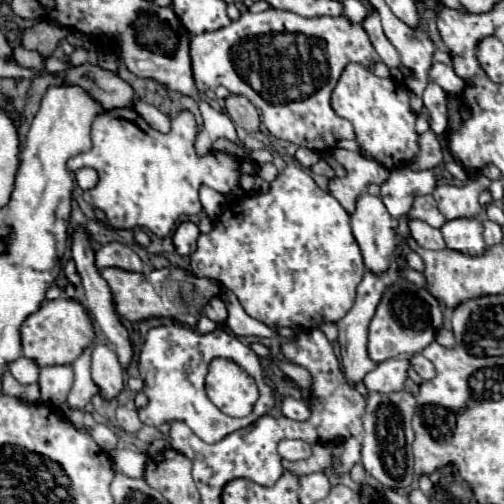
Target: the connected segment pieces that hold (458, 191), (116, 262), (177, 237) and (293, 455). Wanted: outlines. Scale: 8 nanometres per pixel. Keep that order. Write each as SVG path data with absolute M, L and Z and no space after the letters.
M484 175L466 183L464 187L452 187L452 185L438 185L434 189L434 199L438 203L440 213L446 219L456 217L476 217L480 213L478 195L490 185L490 179Z
M122 243L102 245L96 251L96 267L98 269L118 267L118 269L124 269L124 271L134 271L134 273L144 271L144 263L140 261L140 257L130 247L122 245Z
M184 221L174 231L174 245L180 255L190 255L196 251L196 239L200 235L200 229L194 221Z
M284 439L278 445L278 453L282 459L288 461L298 461L298 459L308 459L312 455L312 449L306 441L300 439Z

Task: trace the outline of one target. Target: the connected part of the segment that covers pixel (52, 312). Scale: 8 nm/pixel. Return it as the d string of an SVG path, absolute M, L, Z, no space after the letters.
M74 299L44 301L36 313L22 323L22 355L38 367L72 365L80 353L94 343L94 331L82 305Z

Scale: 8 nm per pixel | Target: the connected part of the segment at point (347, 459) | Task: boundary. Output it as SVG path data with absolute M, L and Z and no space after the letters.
M348 437L344 441L344 453L340 457L340 471L342 473L348 473L352 469L354 463L360 461L360 441L356 437Z

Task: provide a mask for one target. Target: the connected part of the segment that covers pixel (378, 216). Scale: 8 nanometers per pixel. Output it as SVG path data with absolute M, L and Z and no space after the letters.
M368 193L360 195L356 201L356 211L352 213L352 233L360 245L364 265L368 271L384 271L392 259L392 251L396 249L396 219L388 215L382 199L372 197Z

